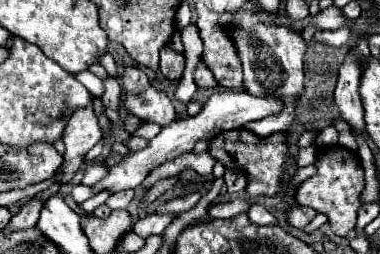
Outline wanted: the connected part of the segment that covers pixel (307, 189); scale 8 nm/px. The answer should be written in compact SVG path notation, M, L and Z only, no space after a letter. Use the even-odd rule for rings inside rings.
M342 145L332 149L322 149L318 153L316 165L318 173L300 185L296 201L302 207L314 207L318 213L326 213L332 231L340 237L346 237L356 227L356 211L362 205L360 193L364 189L364 169L360 167L356 153L352 153Z

